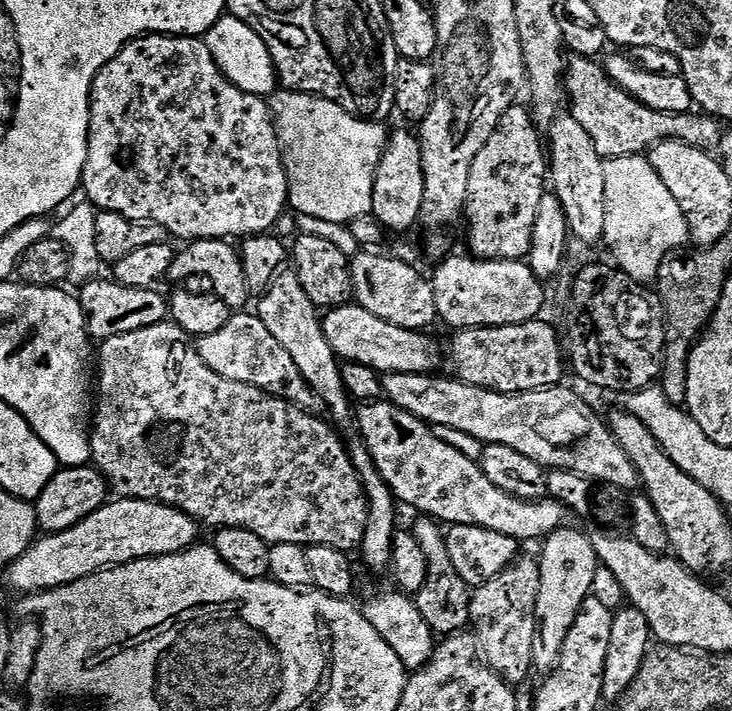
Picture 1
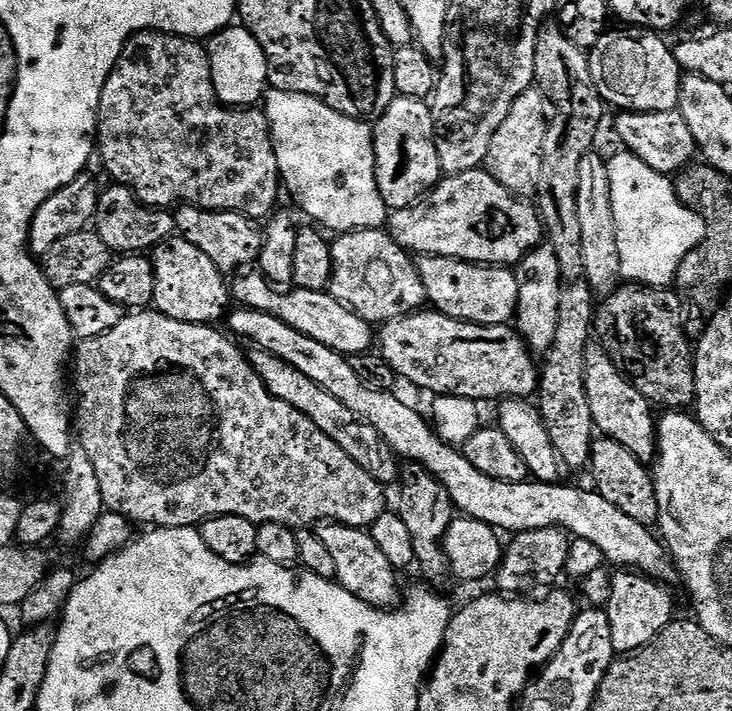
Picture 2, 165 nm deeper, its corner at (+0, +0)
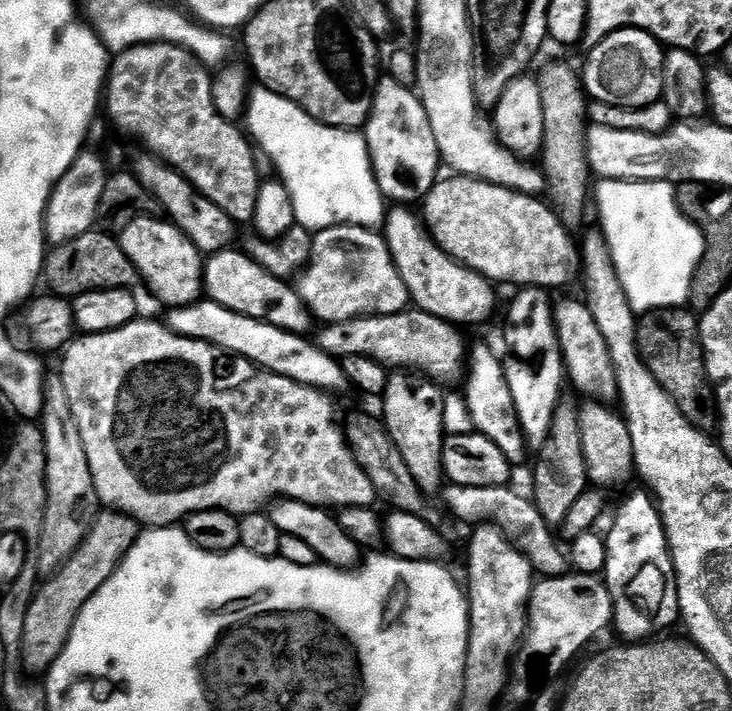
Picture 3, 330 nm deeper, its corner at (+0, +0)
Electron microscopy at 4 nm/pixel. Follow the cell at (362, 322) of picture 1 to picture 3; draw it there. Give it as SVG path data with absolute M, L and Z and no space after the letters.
M237 250L213 252L207 257L204 266L204 292L207 299L218 302L230 310L255 320L265 320L288 332L307 333L314 324L313 317L304 307L304 299L299 291L287 284L287 279L268 271L259 260Z

